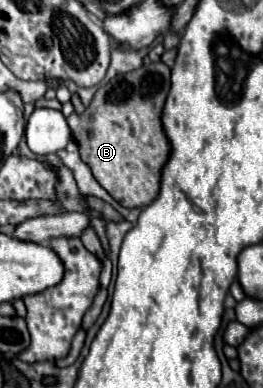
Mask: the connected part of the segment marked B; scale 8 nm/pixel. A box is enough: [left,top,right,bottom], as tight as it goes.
[75,61,171,207]

